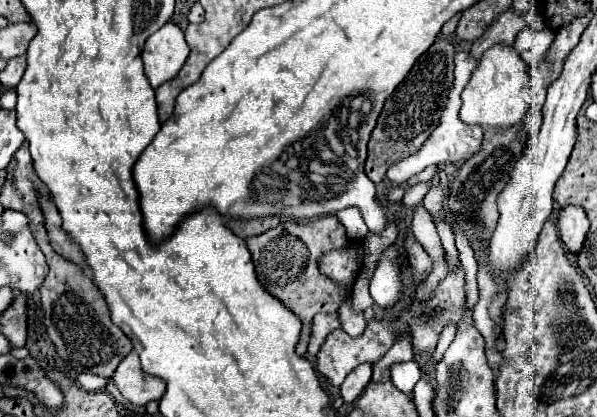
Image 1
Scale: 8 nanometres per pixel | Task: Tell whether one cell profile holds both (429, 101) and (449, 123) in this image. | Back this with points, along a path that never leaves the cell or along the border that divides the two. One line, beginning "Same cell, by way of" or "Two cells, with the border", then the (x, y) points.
Two cells, with the border (407, 158), (422, 147), (422, 144), (430, 137), (432, 130), (438, 126), (442, 110), (446, 107), (447, 93), (450, 91), (454, 81), (455, 53)

